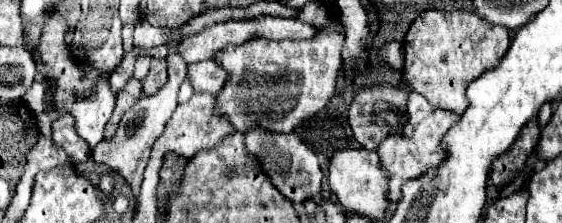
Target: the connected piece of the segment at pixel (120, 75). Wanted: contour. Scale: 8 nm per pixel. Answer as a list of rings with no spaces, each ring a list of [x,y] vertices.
[[[163,46],[149,48],[149,50],[133,48],[133,50],[125,52],[125,56],[123,56],[121,64],[111,72],[111,78],[109,78],[109,80],[111,80],[111,88],[113,88],[113,92],[119,92],[119,90],[127,84],[127,80],[131,78],[133,68],[135,68],[135,60],[137,60],[137,54],[161,54],[161,48],[163,48]]]

